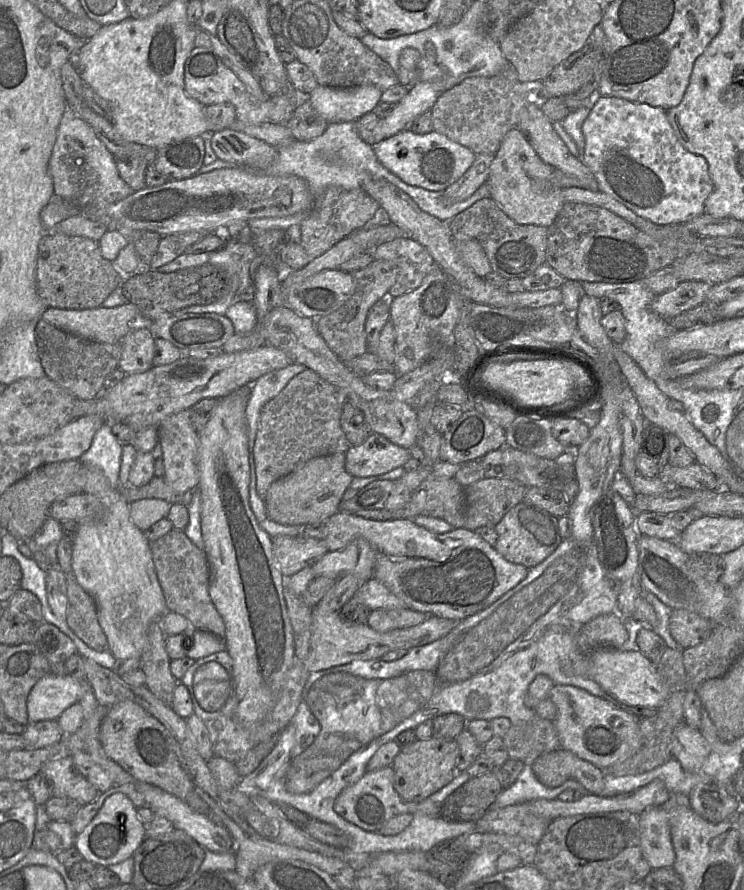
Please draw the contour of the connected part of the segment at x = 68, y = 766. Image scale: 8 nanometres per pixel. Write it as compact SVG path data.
M71 755L48 761L40 773L49 781L52 795L72 798L82 806L93 802L100 793L92 783L77 772Z

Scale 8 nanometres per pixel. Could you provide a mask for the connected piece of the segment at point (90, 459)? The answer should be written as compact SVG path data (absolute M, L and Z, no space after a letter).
M103 424L95 433L91 446L79 458L84 466L100 470L113 487L120 487L119 471L122 445L111 431L111 425Z

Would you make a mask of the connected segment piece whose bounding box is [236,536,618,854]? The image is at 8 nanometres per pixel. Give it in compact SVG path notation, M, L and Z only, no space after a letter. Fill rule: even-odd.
M572 536L565 538L556 550L545 560L528 569L527 576L516 587L511 589L496 602L476 614L458 621L456 627L443 638L426 645L411 648L402 658L398 660L384 661L381 658L371 660L354 660L347 664L334 666L317 672L310 672L295 715L292 717L288 725L280 732L269 754L261 761L252 773L241 778L236 786L236 789L249 797L260 796L275 804L283 803L290 805L297 810L306 813L311 819L316 819L335 826L336 828L342 830L349 838L349 844L346 849L358 854L374 854L379 852L428 852L442 843L454 840L475 831L474 823L451 822L444 820L442 817L437 817L441 812L441 807L447 797L470 778L465 771L457 771L455 777L449 784L429 796L422 805L422 811L417 811L413 815L412 822L397 835L384 836L378 832L365 831L351 824L335 812L334 802L343 789L356 783L367 772L366 766L379 747L387 742L395 740L396 737L405 730L415 730L418 725L426 720L432 720L433 718L443 714L457 713L463 716L467 721L475 719L491 721L497 717L506 717L510 720L513 726L530 721L536 714L533 709L530 709L525 705L525 697L530 683L539 674L547 675L555 684L573 685L586 690L592 695L599 697L603 696L604 689L591 678L582 675L567 676L564 673L565 665L572 665L574 661L585 659L586 655L579 650L576 644L576 636L583 625L599 615L617 612L618 585L602 567L594 541L591 544L581 544L572 538Z

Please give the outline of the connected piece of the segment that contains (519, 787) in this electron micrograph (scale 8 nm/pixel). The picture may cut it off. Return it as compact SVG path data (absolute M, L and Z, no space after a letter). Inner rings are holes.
M525 763L517 780L511 786L503 788L493 807L505 808L536 799L558 799L558 795L566 789L578 791L581 795L589 793L581 783L574 779L566 780L558 787L549 788L537 779L532 764Z

